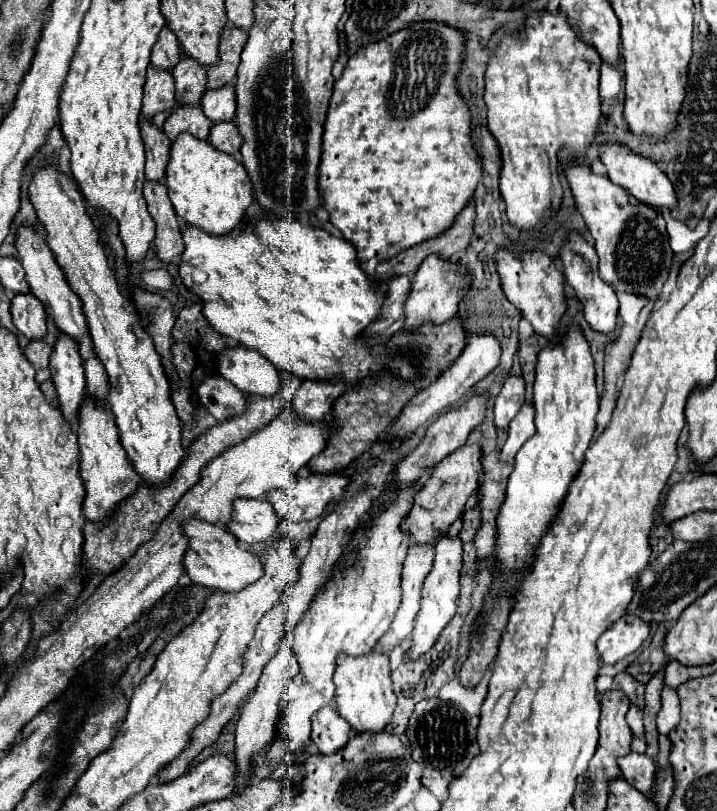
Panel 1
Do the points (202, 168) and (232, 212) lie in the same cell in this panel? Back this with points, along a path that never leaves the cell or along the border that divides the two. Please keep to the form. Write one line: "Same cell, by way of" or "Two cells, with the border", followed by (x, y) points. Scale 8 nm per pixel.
Same cell, by way of (204, 197), (231, 209)

